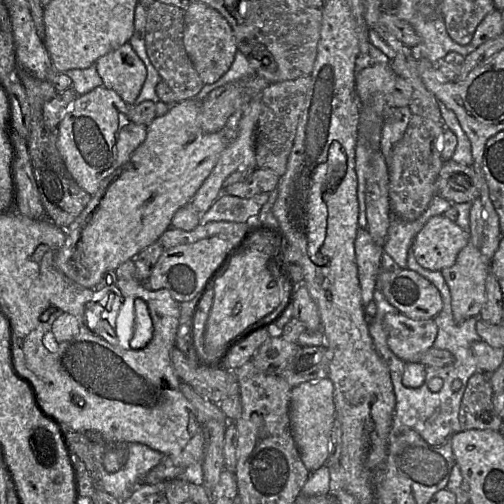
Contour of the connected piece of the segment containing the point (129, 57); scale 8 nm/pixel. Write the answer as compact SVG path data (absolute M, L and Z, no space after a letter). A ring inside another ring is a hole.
M129 42L100 57L95 63L103 86L114 90L128 105L139 96L147 76L143 61Z

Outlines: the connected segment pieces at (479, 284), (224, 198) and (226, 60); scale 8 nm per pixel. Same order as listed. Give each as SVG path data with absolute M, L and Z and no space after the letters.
M469 242L458 254L456 262L451 267L441 270L442 276L449 288L453 319L461 323L470 317L479 317L485 302L486 279L490 263L480 249Z
M222 192L209 210L202 214L199 224L211 221L250 223L257 220L259 212L268 198L268 192L257 194L251 198L240 198Z
M190 2L184 11L183 43L204 84L218 81L230 68L237 51L236 40L227 20L212 7Z

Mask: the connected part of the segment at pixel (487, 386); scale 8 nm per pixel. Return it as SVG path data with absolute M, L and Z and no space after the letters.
M481 371L468 380L459 408L461 431L478 429L498 431L502 419L496 413L493 403L493 389L489 375Z

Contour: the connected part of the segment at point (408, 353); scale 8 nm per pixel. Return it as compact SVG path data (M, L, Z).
M388 313L383 321L389 348L406 363L418 362L434 345L437 326L433 319L415 320L401 313Z

